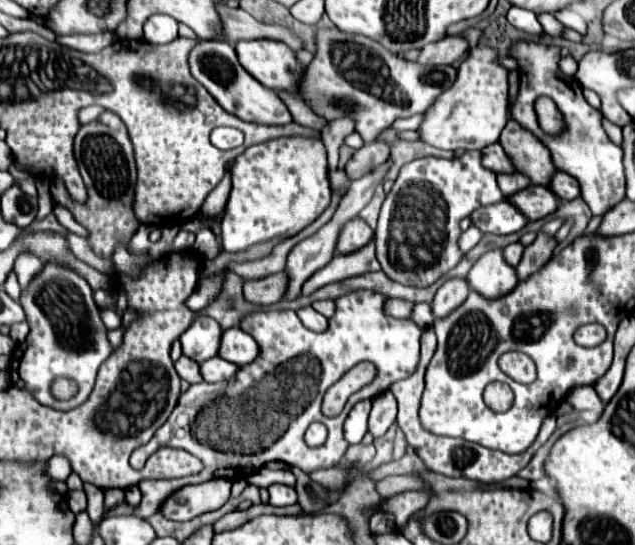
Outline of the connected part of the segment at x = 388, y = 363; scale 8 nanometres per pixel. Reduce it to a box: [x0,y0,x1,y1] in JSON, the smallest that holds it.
[105,291,423,519]

